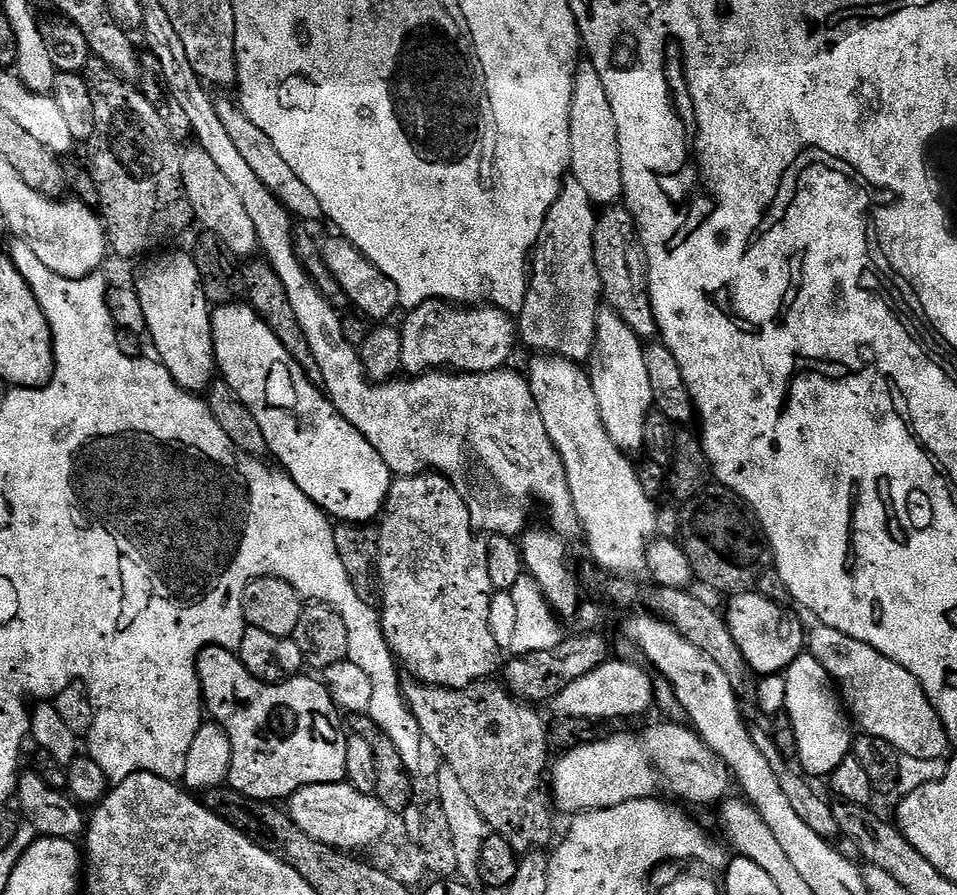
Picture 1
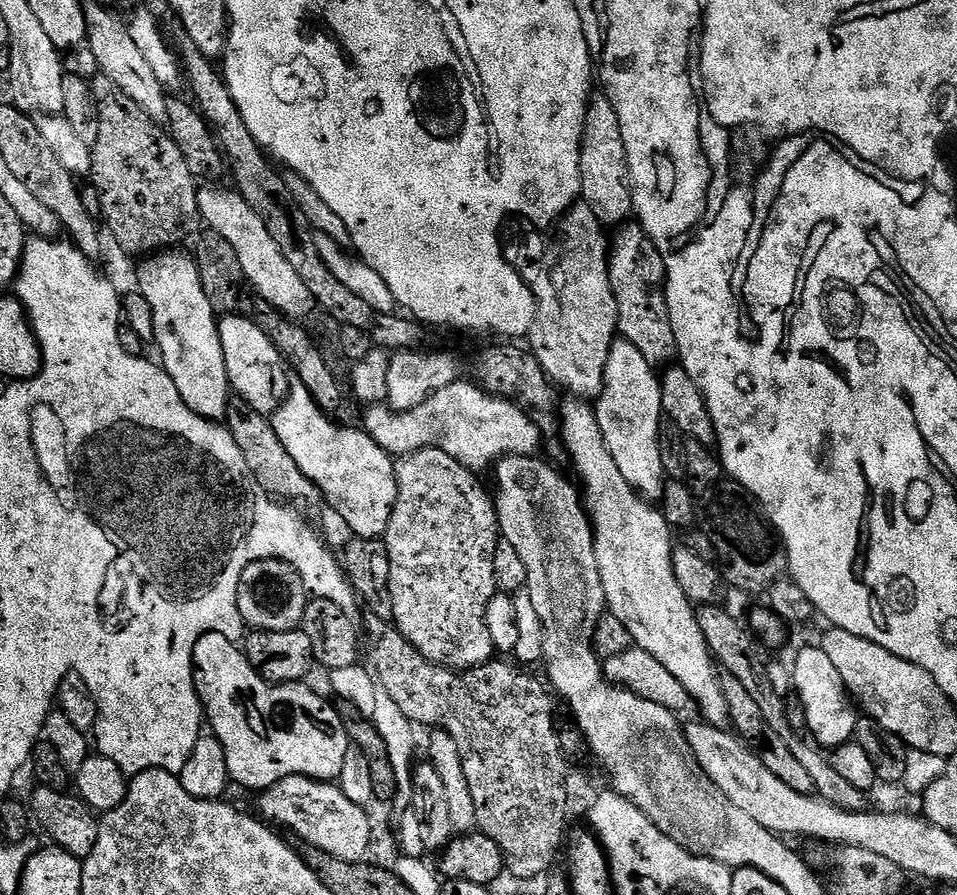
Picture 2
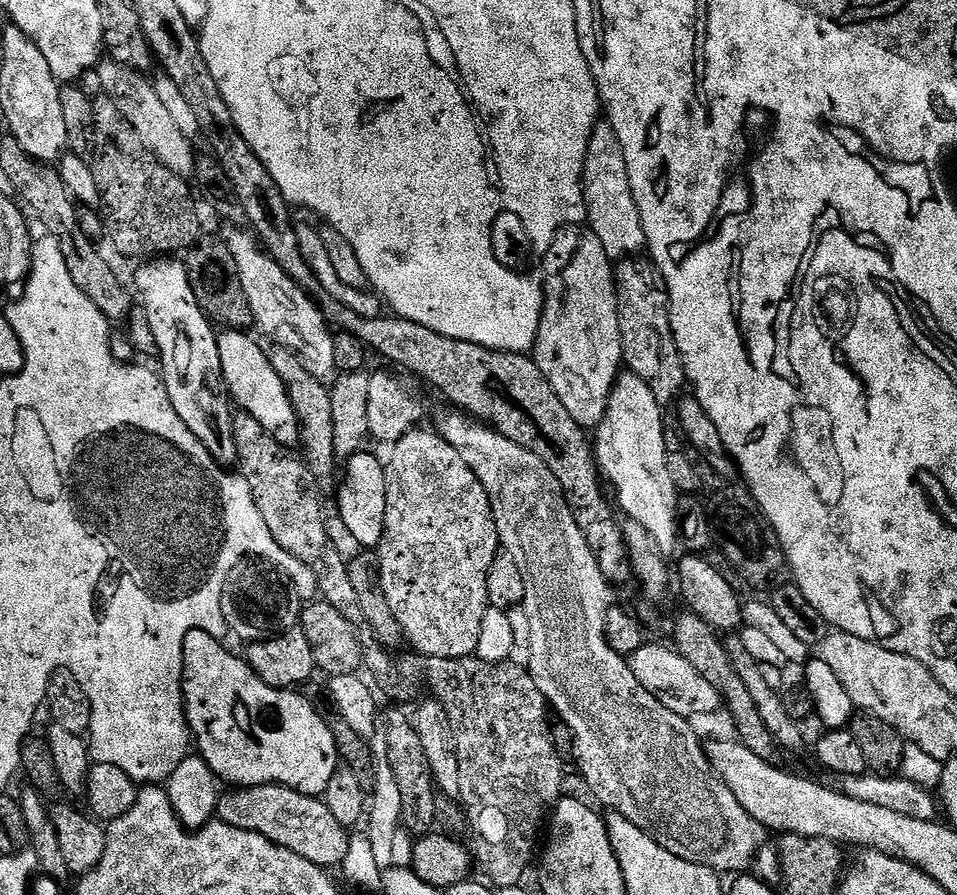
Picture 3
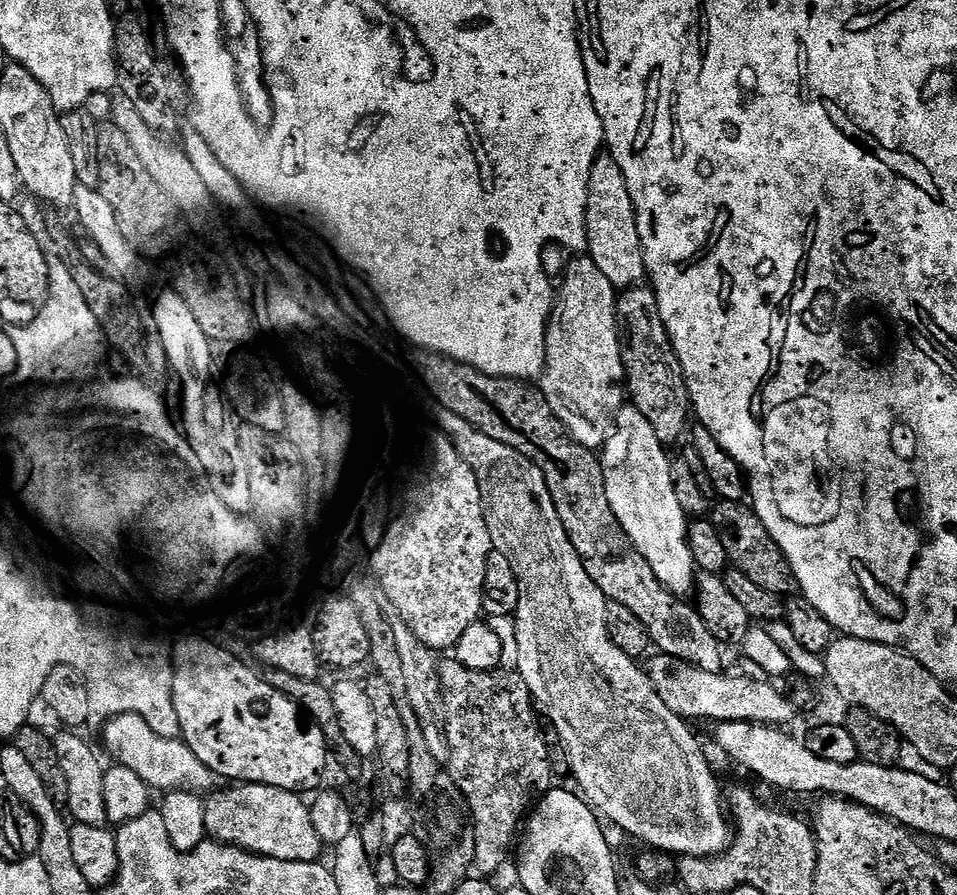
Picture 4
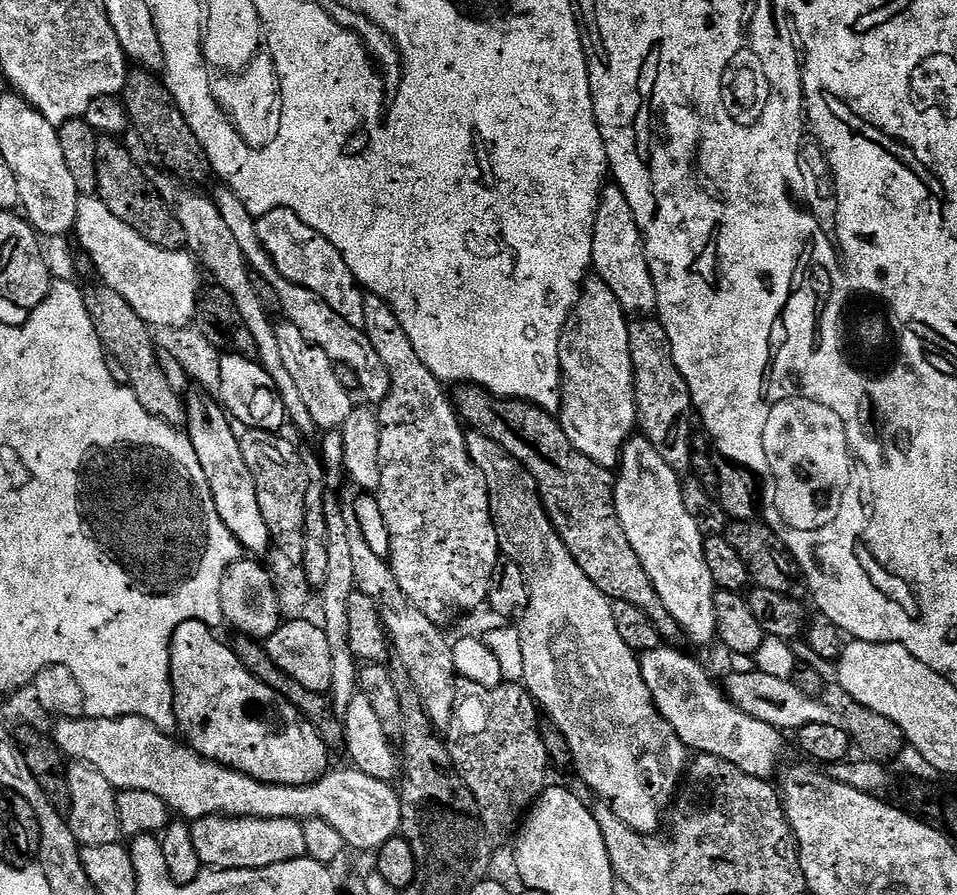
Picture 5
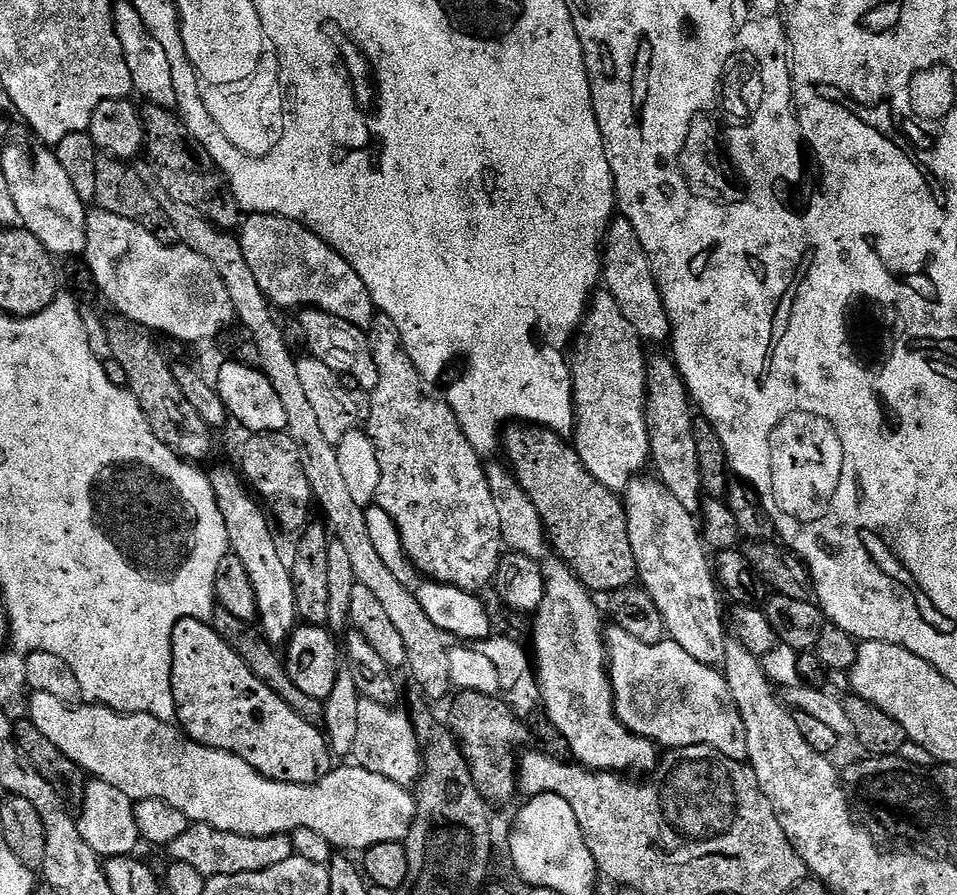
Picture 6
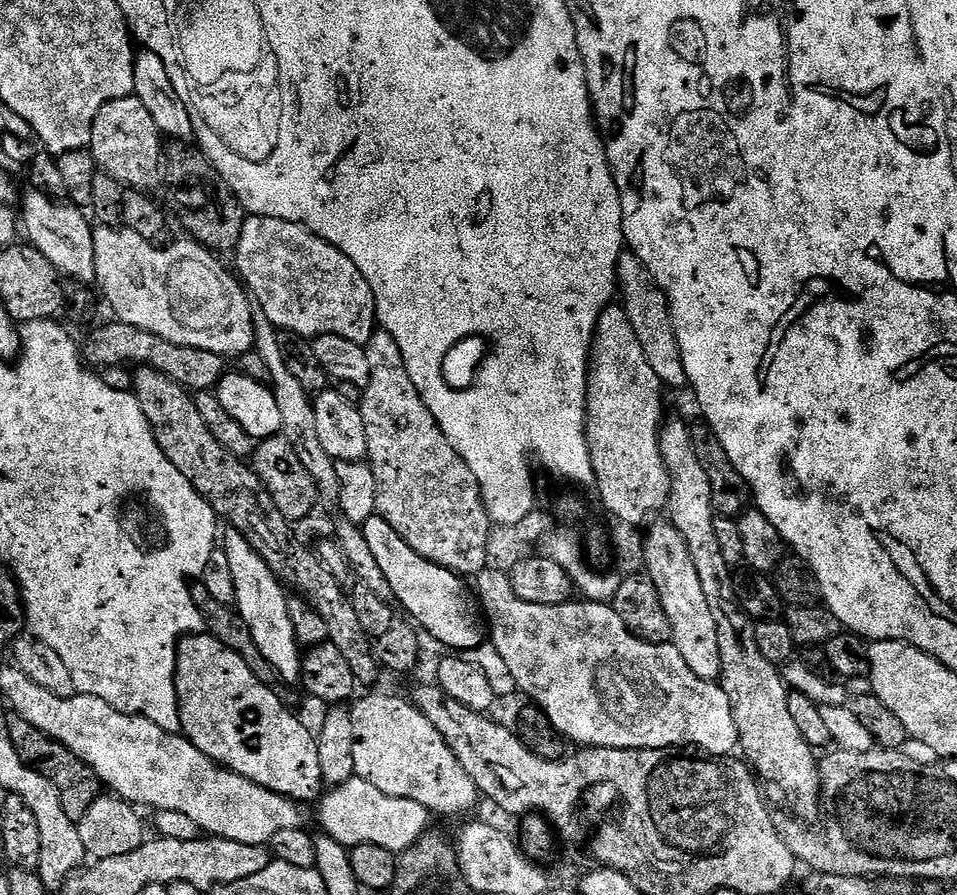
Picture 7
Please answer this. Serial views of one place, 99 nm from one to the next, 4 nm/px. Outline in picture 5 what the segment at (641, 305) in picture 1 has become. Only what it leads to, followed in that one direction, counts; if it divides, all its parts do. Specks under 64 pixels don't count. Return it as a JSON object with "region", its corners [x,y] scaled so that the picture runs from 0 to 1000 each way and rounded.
{"region":[[[685,355],[661,356],[657,361],[656,372],[668,482],[707,530],[718,528],[723,522],[725,477],[719,470],[719,460],[724,459],[723,441],[717,431],[717,422],[713,422],[704,404],[700,378]]]}

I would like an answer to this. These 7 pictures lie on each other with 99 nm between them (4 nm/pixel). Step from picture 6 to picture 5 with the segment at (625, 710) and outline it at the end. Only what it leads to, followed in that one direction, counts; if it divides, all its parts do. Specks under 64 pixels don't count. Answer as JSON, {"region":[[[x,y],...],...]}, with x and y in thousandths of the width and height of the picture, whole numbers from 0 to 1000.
{"region":[[[691,722],[668,734],[669,752],[679,771],[681,783],[684,784],[691,802],[700,807],[700,811],[704,811],[708,825],[713,825],[715,832],[724,841],[749,845],[771,856],[771,860],[780,860],[780,865],[788,869],[806,873],[811,857],[813,857],[812,863],[816,857],[815,844],[819,840],[819,827],[815,823],[818,822],[816,815],[805,811],[800,807],[792,807],[792,802],[784,802],[784,798],[771,793],[771,789],[767,789],[754,772],[753,765],[749,761],[747,764],[740,756],[739,749],[725,734],[718,733],[717,730],[710,728],[711,726],[706,722]]]}

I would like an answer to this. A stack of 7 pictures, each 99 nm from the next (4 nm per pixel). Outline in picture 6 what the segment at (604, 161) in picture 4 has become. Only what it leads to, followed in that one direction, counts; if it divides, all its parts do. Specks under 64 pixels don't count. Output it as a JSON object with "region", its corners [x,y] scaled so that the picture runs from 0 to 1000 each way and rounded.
{"region":[[[651,244],[641,245],[629,274],[629,317],[646,337],[646,346],[650,346],[650,355],[658,360],[660,370],[674,385],[690,384],[702,373],[702,362],[698,358],[698,347],[694,344],[694,334],[685,318],[681,298],[677,292],[675,279],[671,279],[671,270],[667,270],[667,261],[662,261],[662,253]]]}

